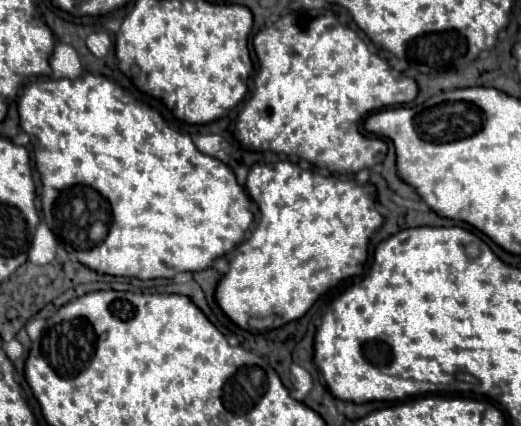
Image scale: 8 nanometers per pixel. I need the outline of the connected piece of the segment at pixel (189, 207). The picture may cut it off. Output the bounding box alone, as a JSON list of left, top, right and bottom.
[18,75,254,279]

